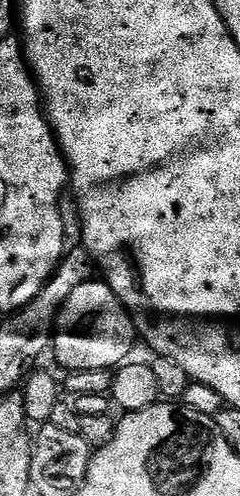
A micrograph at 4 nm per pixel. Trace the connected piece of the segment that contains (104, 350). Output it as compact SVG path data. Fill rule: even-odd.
M91 281L76 285L76 289L72 289L72 297L64 301L52 336L52 355L58 358L60 366L66 367L67 372L109 371L123 366L131 358L134 339L136 343L134 322L130 320L130 312L125 305L105 281Z

